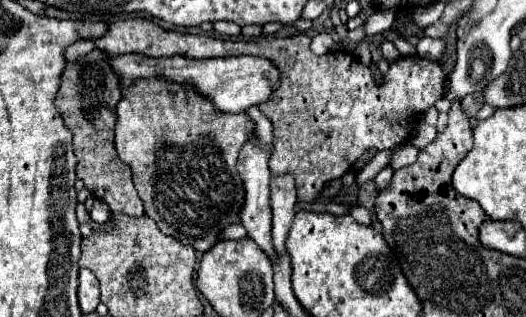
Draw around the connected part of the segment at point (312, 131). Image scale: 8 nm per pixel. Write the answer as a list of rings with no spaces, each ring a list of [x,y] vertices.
[[[128,19],[128,21],[114,21],[108,25],[108,31],[96,39],[96,47],[112,53],[142,53],[148,57],[170,57],[182,55],[190,59],[206,59],[206,57],[228,57],[228,55],[262,55],[268,57],[272,63],[278,65],[282,71],[282,81],[274,87],[274,97],[268,103],[262,103],[258,109],[264,111],[272,119],[274,125],[274,153],[268,161],[270,171],[274,177],[290,173],[296,181],[298,199],[306,203],[314,203],[320,199],[320,193],[326,183],[340,179],[356,159],[370,147],[374,149],[392,149],[398,143],[406,141],[410,135],[408,119],[412,113],[422,113],[436,103],[445,92],[446,75],[442,66],[430,59],[414,57],[400,57],[398,61],[390,63],[389,70],[384,76],[384,83],[378,87],[372,79],[370,67],[362,65],[356,55],[352,53],[328,53],[328,55],[314,55],[310,51],[310,39],[306,35],[294,37],[268,37],[258,43],[250,41],[222,41],[220,37],[204,34],[186,34],[166,31],[148,19]]]

